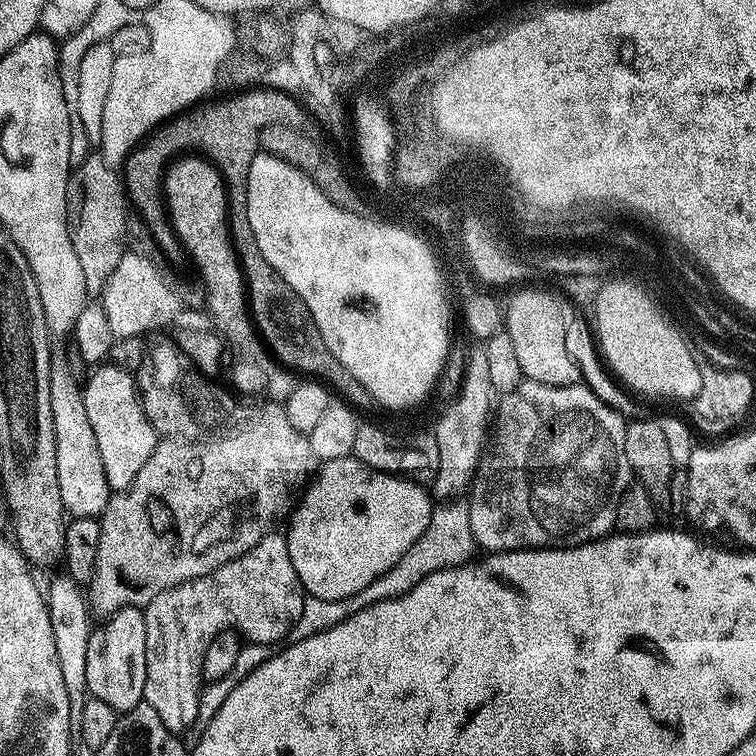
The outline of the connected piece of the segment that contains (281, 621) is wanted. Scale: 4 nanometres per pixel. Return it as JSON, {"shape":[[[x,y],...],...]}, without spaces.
{"shape":[[[275,534],[262,537],[246,554],[226,562],[226,566],[218,566],[218,570],[214,570],[210,574],[187,580],[178,586],[162,590],[162,594],[158,594],[158,598],[151,600],[143,609],[144,617],[146,618],[146,686],[144,687],[143,703],[154,706],[154,710],[158,710],[158,718],[162,718],[162,722],[166,722],[166,726],[171,732],[183,733],[192,725],[194,714],[198,712],[198,698],[200,697],[200,689],[202,687],[202,654],[206,650],[206,646],[210,646],[210,642],[218,633],[229,630],[241,633],[245,641],[254,644],[275,645],[277,643],[276,640],[282,639],[283,636],[287,637],[298,622],[298,618],[304,609],[305,595],[306,593],[303,586],[300,585],[298,574],[294,574],[294,562],[290,562],[290,550],[288,549],[287,539],[283,535],[275,536]]]}

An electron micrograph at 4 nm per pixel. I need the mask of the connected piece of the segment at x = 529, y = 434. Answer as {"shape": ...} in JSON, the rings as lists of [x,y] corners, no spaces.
{"shape":[[[524,380],[510,393],[501,395],[494,408],[494,423],[486,451],[481,455],[476,476],[472,479],[467,497],[470,530],[481,549],[493,552],[516,552],[519,548],[576,548],[609,535],[617,527],[616,511],[622,494],[633,483],[632,467],[626,458],[626,420],[623,420],[604,400],[599,400],[583,383],[570,386],[546,386],[533,380]]]}

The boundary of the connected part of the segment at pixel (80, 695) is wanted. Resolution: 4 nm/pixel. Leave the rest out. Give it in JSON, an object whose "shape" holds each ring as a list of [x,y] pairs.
{"shape":[[[61,576],[50,588],[47,595],[48,613],[51,630],[54,631],[55,649],[58,651],[59,666],[62,669],[62,680],[70,699],[70,734],[73,741],[81,741],[83,707],[88,699],[86,686],[86,649],[92,629],[90,609],[87,599],[75,581]]]}

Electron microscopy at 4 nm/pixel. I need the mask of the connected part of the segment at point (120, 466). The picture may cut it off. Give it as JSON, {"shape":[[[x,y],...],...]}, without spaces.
{"shape":[[[109,362],[99,365],[83,385],[86,414],[98,438],[98,451],[102,454],[102,470],[106,470],[106,482],[112,492],[125,492],[138,478],[138,470],[146,466],[146,458],[154,454],[158,433],[146,418],[140,405],[138,380],[131,372]]]}

